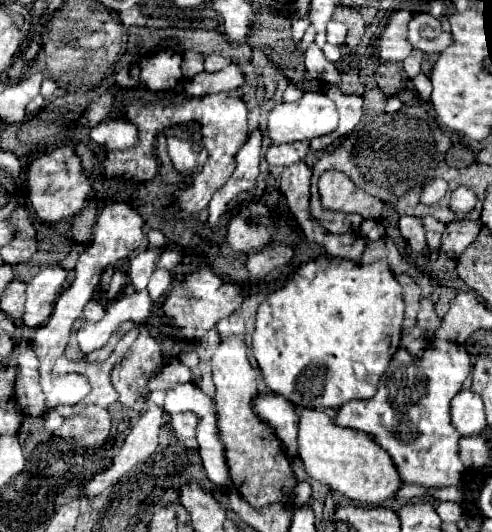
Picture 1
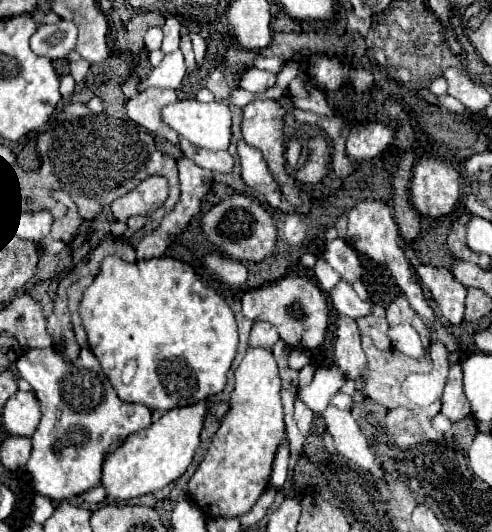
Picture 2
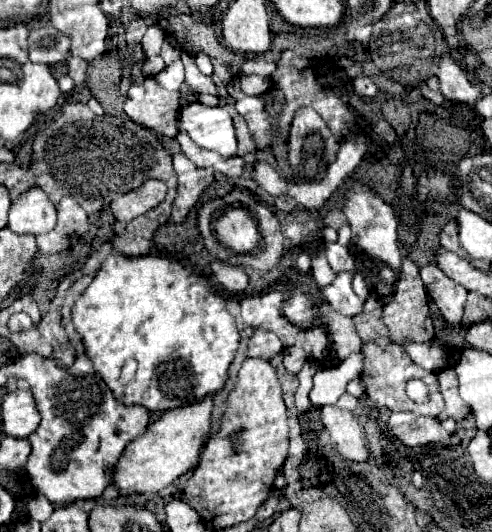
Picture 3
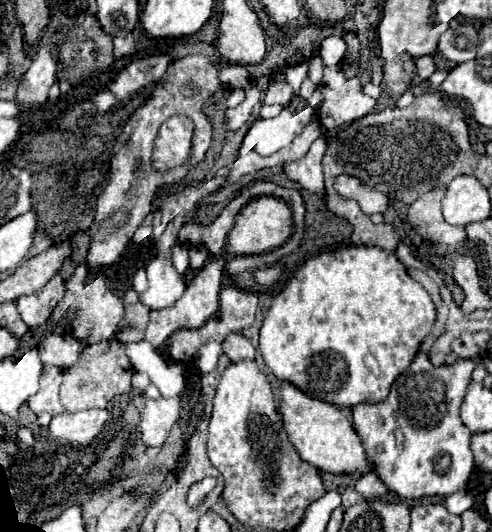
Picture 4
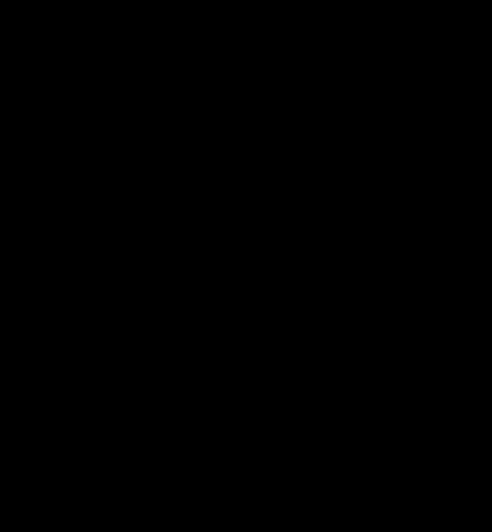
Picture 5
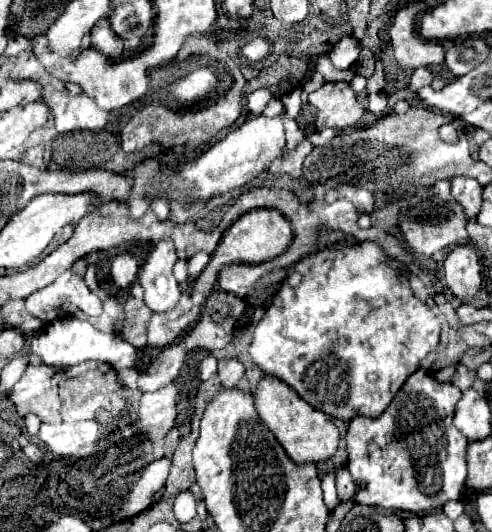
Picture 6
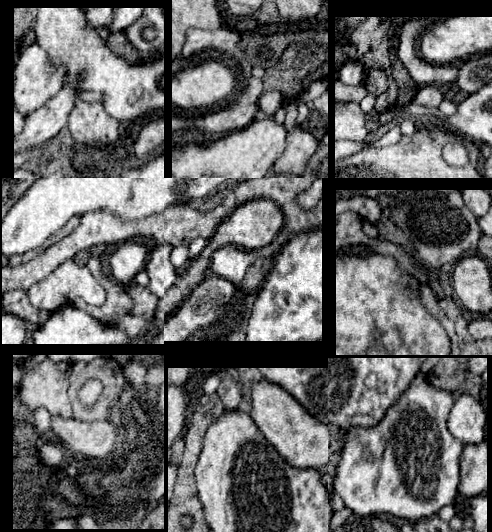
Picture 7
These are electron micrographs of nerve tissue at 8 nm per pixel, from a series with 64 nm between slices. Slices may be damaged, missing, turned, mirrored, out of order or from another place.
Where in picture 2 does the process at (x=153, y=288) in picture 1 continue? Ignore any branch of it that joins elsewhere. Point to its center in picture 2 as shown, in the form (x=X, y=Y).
(x=327, y=279)

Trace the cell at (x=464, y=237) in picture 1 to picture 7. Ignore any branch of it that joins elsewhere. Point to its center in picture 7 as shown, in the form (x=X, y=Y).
(x=475, y=198)

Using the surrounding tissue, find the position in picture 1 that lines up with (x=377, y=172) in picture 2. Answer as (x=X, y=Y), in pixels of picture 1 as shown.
(x=114, y=172)

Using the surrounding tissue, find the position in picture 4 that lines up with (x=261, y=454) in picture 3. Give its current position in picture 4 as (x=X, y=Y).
(x=238, y=447)

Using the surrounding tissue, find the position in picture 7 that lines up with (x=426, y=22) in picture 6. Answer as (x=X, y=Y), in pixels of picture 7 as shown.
(x=432, y=38)

